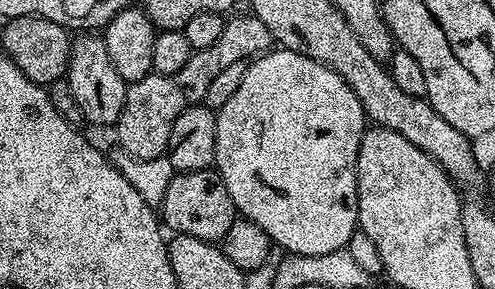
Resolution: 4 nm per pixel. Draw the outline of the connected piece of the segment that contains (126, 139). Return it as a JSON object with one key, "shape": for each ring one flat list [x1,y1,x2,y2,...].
{"shape":[[228,17,223,23,221,37,215,41,213,48,194,51,189,64,185,64,181,72,152,72,128,85,125,108,113,127,113,133,119,137,118,149,129,152,134,158,164,157,169,144,169,132,173,132,173,120,177,120,177,116,181,116,185,108,200,105,206,99,209,84,213,84,213,76,218,76,224,68,229,68,229,64,254,59,272,49,273,39,269,28,265,28,259,18,246,17]]}

